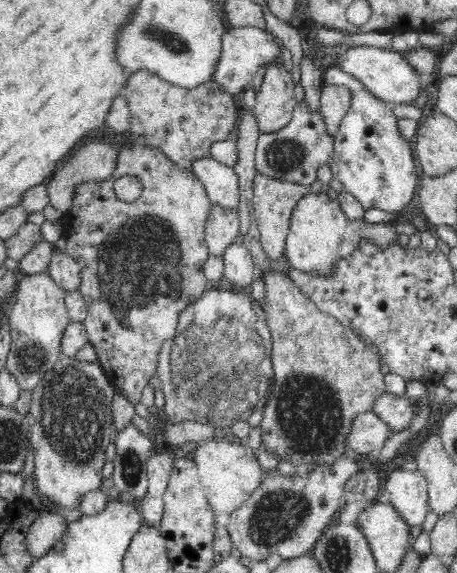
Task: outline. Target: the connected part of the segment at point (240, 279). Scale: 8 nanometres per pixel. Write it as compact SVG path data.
M238 242L229 245L223 254L224 283L242 290L254 283L255 257L253 257L244 244Z

